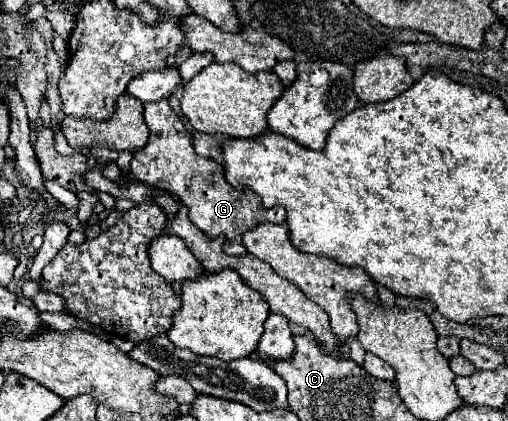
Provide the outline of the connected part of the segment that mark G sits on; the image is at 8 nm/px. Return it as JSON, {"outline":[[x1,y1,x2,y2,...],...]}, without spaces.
{"outline":[[168,99,146,103,144,105,144,121,150,129,150,141,144,149,134,153,134,159,130,163,130,175,136,181,142,181,152,187,166,189,174,193,184,205,190,209,190,221,202,229,208,237,224,235,228,241,230,255,246,255,242,235,260,223,286,223,286,209,284,207,272,207,264,209,260,205,260,197,256,197,252,191,238,191,234,189,226,177,224,169,218,161,206,159,194,153,192,147,192,135,186,131,180,117,174,115,172,107,168,105]]}

